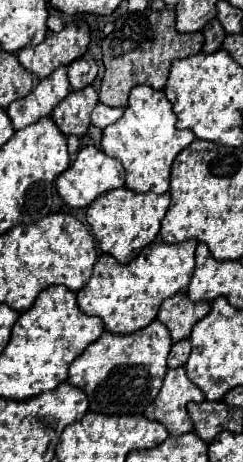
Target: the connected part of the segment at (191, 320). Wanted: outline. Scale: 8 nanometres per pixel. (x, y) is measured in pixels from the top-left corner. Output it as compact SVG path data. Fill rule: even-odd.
M177 293L161 303L157 319L163 325L167 325L173 341L181 341L181 339L189 337L191 327L199 319L203 319L209 313L209 309L211 309L211 303L207 303L207 301L193 303L185 293Z

